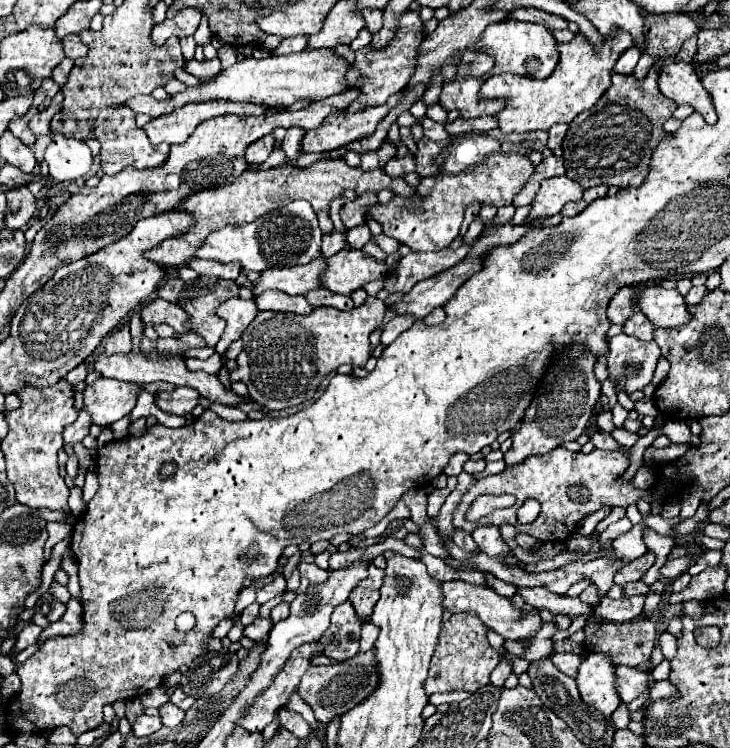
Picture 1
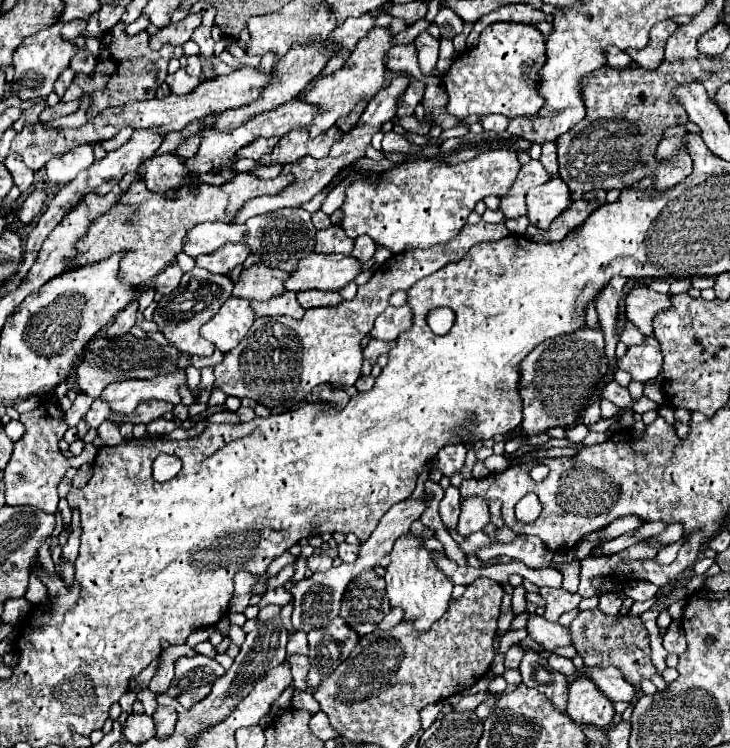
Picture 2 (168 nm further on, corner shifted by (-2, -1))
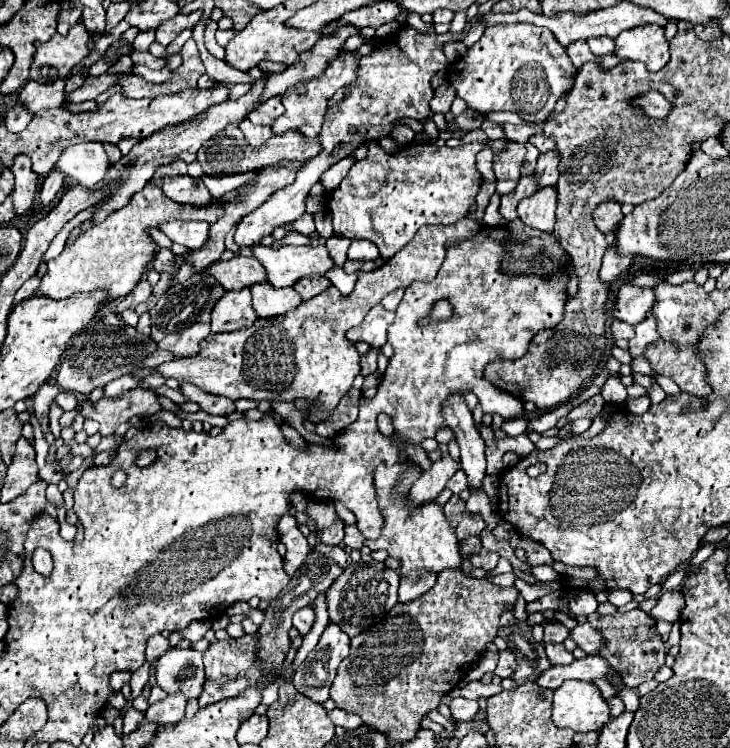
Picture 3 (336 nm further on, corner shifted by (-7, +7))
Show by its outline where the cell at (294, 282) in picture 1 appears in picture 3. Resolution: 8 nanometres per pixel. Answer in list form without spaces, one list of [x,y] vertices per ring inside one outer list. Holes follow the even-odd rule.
[[[235,256],[227,262],[221,260],[209,268],[209,274],[215,276],[225,290],[239,290],[267,282],[265,278],[267,274],[263,272],[263,266],[255,258],[247,258],[247,256]]]

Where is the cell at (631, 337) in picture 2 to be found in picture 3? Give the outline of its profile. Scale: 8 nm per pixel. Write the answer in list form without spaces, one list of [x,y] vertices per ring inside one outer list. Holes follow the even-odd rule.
[[[615,320],[611,324],[611,332],[613,336],[619,340],[619,338],[625,338],[625,340],[631,340],[631,336],[635,336],[635,328],[627,322],[621,322],[621,320]]]

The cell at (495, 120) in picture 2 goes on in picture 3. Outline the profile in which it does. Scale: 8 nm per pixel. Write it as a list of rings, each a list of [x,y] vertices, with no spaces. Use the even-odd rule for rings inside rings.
[[[501,124],[507,140],[515,140],[519,144],[527,144],[529,136],[533,134],[531,126],[513,126],[513,124]]]

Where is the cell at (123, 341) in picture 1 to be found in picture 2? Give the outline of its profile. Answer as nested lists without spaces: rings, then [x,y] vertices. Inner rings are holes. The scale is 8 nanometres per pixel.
[[[132,300],[122,312],[118,312],[116,320],[108,326],[108,336],[122,336],[130,332],[130,328],[136,322],[136,312],[138,312],[138,300]]]

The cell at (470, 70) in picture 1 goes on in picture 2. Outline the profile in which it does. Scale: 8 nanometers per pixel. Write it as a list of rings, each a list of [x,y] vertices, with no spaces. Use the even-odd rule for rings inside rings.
[[[508,4],[504,8],[498,8],[486,16],[482,16],[474,28],[467,37],[466,44],[468,48],[476,46],[478,43],[480,32],[494,24],[494,22],[522,22],[522,24],[538,24],[538,22],[544,22],[546,20],[546,14],[530,4]]]

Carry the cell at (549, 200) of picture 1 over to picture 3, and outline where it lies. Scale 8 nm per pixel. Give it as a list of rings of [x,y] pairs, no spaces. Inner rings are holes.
[[[539,188],[535,194],[527,196],[519,204],[519,218],[541,232],[553,232],[555,226],[555,208],[557,208],[557,192],[555,188]]]

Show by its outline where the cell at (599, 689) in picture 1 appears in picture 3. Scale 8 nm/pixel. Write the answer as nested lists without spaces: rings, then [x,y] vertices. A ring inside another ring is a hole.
[[[565,680],[553,696],[553,722],[575,732],[601,730],[611,718],[607,700],[593,682]]]

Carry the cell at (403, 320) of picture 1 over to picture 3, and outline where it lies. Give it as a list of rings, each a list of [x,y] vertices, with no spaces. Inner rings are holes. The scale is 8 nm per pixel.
[[[369,348],[369,352],[361,356],[361,374],[363,376],[367,376],[367,374],[377,370],[377,356],[379,356],[379,352],[381,352],[379,348]]]

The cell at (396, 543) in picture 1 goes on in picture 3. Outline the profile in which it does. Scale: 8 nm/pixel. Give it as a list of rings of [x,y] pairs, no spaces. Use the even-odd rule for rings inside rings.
[[[345,526],[345,538],[343,538],[345,546],[351,548],[351,550],[359,550],[365,542],[363,534],[357,530],[357,526]]]

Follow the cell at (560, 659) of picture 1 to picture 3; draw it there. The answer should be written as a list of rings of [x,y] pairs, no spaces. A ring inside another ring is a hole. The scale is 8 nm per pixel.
[[[547,644],[547,656],[551,660],[551,664],[571,664],[575,658],[571,652],[567,652],[561,644]]]

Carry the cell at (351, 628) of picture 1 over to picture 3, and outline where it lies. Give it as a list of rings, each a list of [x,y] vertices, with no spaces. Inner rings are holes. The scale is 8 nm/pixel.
[[[333,622],[321,634],[319,644],[309,652],[307,660],[297,668],[293,686],[315,702],[329,698],[329,686],[335,680],[335,672],[349,656],[349,636]]]

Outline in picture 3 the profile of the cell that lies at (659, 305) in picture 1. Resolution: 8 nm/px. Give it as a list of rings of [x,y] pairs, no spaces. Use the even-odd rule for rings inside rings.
[[[623,284],[617,294],[617,304],[615,304],[613,316],[617,320],[623,320],[623,322],[635,326],[647,318],[647,312],[651,312],[653,304],[655,304],[653,288]]]

